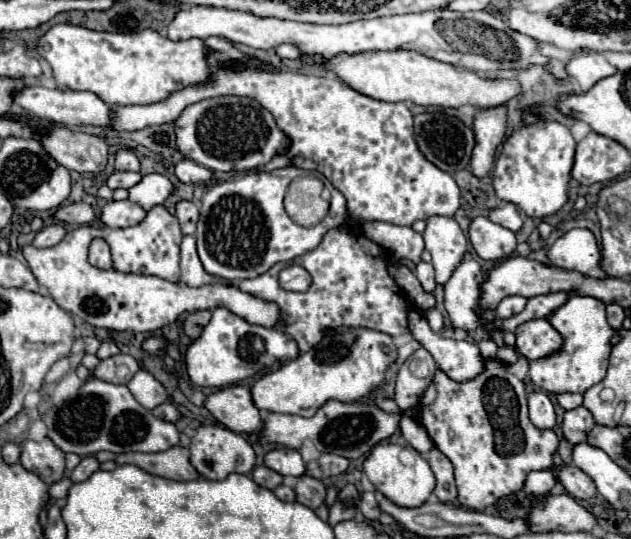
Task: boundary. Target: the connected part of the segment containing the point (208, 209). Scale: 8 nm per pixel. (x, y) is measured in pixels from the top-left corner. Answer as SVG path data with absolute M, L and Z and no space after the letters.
M293 165L291 167L283 167L283 169L275 169L271 173L267 173L267 171L253 171L253 173L247 173L247 175L239 177L239 179L221 181L221 183L213 185L211 189L207 189L207 193L201 197L201 217L199 217L197 231L195 231L199 259L201 259L201 263L203 263L207 273L223 277L223 279L231 279L231 281L253 279L253 277L259 277L261 273L269 271L279 261L291 261L293 257L299 257L299 255L315 249L329 229L333 229L333 227L347 227L349 217L347 217L347 209L345 209L345 197L325 177L321 177L319 173L313 173L313 171L311 171L311 175L317 175L319 179L323 179L327 189L331 189L329 215L319 225L313 225L313 227L305 229L305 227L297 225L285 213L285 209L283 209L285 189L293 181L293 177L303 175L303 173L305 171L301 171L301 169L293 167Z

